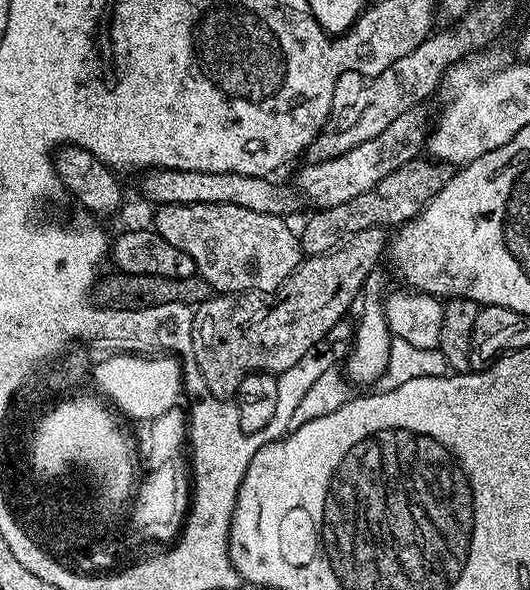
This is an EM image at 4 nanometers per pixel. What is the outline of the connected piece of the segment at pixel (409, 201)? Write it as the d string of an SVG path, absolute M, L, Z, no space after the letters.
M417 158L406 162L406 166L398 166L394 174L386 174L386 178L382 178L378 186L366 190L366 194L358 194L358 198L350 198L350 202L342 202L342 206L330 206L313 211L311 213L313 216L305 222L304 229L299 229L298 232L301 253L305 257L326 254L331 248L339 246L347 237L358 234L358 230L370 230L377 226L389 226L388 224L403 226L409 220L415 220L421 210L434 198L434 194L438 194L438 190L442 190L446 182L450 182L452 174L453 169L449 165L433 162L428 158Z

